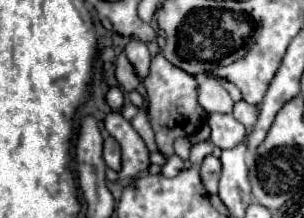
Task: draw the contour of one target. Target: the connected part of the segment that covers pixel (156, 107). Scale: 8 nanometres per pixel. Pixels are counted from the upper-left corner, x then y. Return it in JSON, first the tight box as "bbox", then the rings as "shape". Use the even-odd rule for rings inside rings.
{"bbox":[143,53,207,157],"shape":[[[159,53],[157,57],[153,57],[151,73],[143,83],[145,83],[147,93],[149,93],[149,111],[147,111],[147,115],[149,115],[149,121],[153,125],[157,145],[159,145],[161,153],[169,157],[169,155],[173,155],[173,141],[177,137],[189,137],[191,133],[195,133],[207,117],[205,109],[197,103],[197,81],[189,73],[185,73],[179,67],[171,65]],[[179,125],[181,125],[181,129],[177,129]]]}

